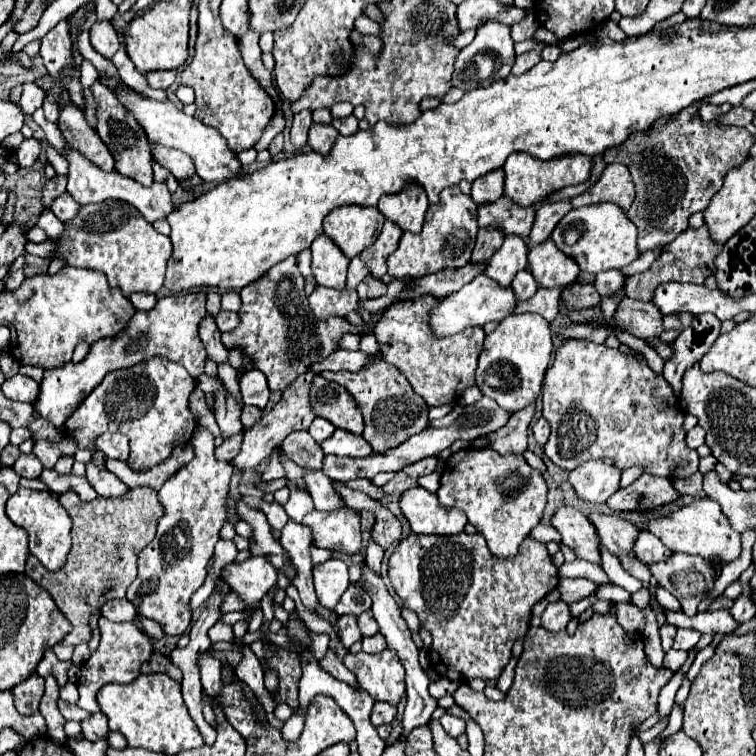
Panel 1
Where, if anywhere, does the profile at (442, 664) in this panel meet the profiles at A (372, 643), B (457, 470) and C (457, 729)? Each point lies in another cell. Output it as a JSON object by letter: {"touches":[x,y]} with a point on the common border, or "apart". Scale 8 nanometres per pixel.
{"A":"apart","B":{"touches":[495,554]},"C":"apart"}

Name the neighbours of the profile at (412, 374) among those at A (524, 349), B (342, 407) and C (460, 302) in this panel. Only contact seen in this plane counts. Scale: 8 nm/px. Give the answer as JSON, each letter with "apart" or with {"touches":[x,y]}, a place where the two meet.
{"A":{"touches":[477,360]},"B":"apart","C":{"touches":[449,335]}}

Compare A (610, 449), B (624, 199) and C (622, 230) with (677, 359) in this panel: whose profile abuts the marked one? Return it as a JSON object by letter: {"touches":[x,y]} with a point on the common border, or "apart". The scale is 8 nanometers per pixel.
{"A":{"touches":[670,386]},"B":"apart","C":"apart"}

